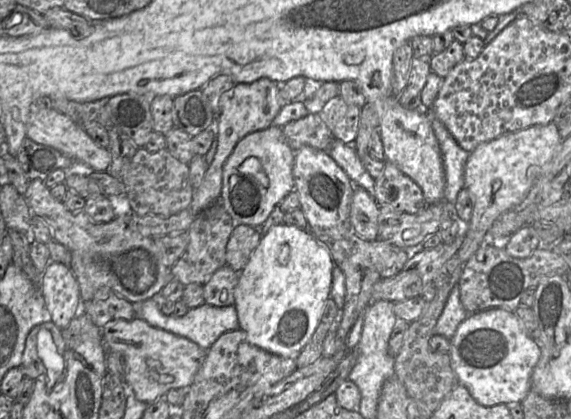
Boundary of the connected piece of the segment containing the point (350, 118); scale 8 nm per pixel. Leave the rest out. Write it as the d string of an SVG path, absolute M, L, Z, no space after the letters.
M340 96L330 99L319 112L333 137L344 144L354 144L358 133L361 109L348 105Z

